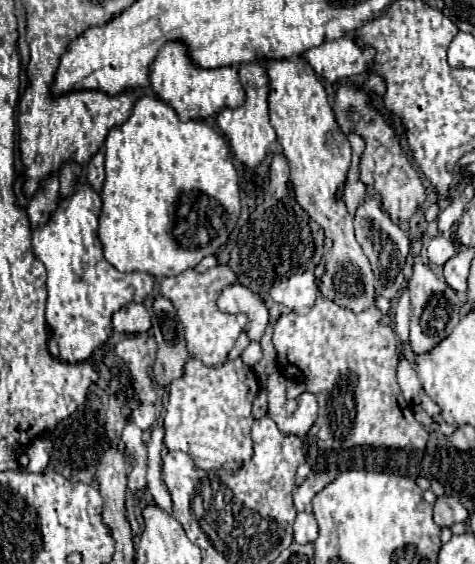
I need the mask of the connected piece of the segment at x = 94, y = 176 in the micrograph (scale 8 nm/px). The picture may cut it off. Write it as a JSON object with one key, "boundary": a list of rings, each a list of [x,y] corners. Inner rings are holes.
{"boundary":[[[98,150],[90,164],[86,166],[86,180],[90,182],[90,186],[94,190],[102,190],[102,184],[104,184],[104,150]]]}

